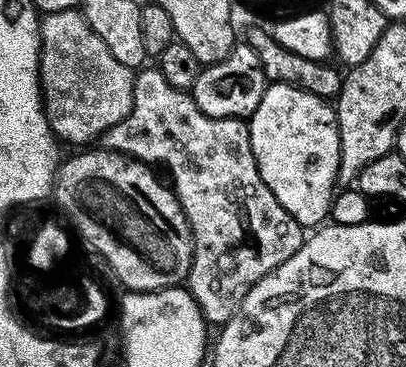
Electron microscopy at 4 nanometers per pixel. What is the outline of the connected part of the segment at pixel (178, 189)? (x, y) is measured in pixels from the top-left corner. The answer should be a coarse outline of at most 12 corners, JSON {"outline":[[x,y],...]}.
{"outline":[[157,67],[106,148],[164,161],[191,228],[204,321],[302,247],[248,122],[210,117]]}

